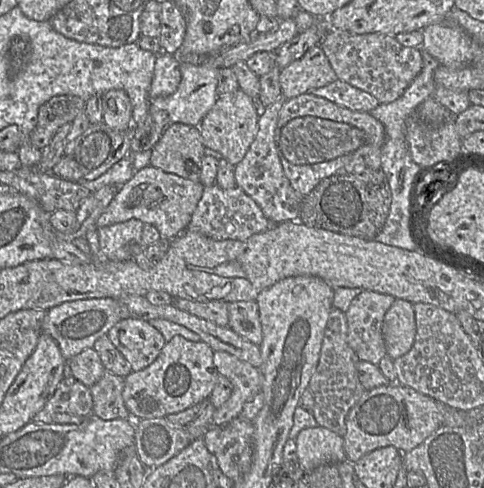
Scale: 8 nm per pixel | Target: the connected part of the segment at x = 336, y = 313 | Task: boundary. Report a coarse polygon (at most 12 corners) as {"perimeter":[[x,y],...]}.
{"perimeter":[[332,306],[308,385],[318,426],[341,437],[366,391]]}

